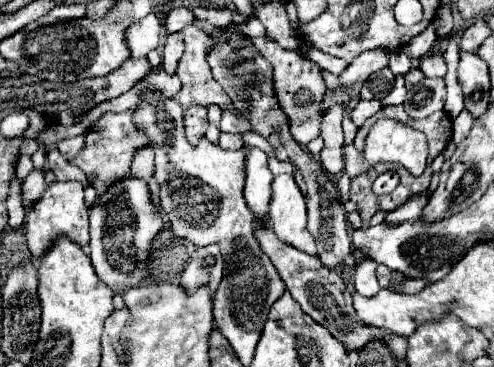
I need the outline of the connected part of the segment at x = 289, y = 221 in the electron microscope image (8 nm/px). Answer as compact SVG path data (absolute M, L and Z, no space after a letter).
M288 174L274 178L270 222L282 242L306 254L316 254L316 242L306 228L306 204L302 192L296 180Z

